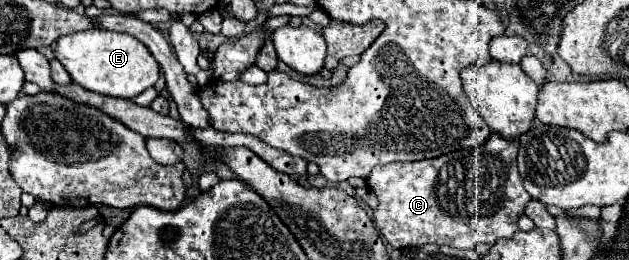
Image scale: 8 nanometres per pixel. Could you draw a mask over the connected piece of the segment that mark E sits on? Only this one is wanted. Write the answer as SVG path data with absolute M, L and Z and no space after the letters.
M88 29L88 31L64 35L56 41L54 53L56 53L56 59L70 73L74 83L100 95L132 99L144 89L154 87L154 83L160 77L160 65L152 57L148 47L144 47L136 37L128 33Z

